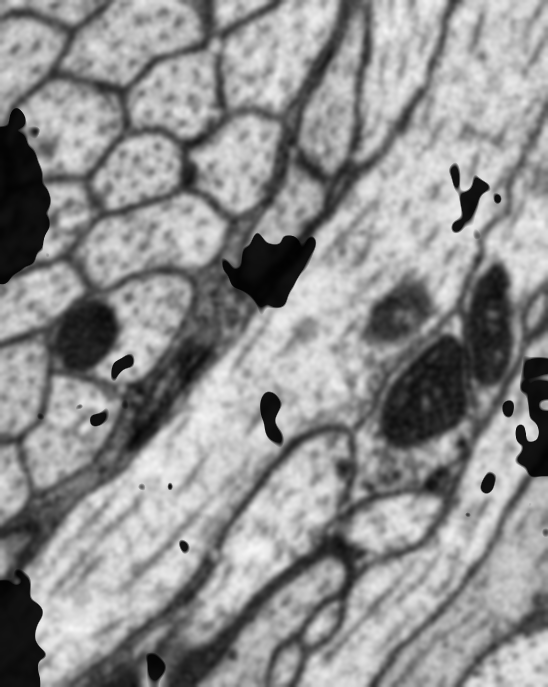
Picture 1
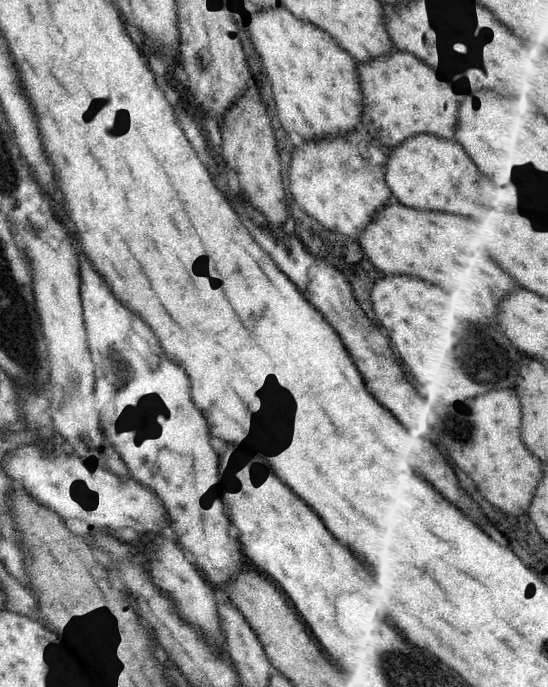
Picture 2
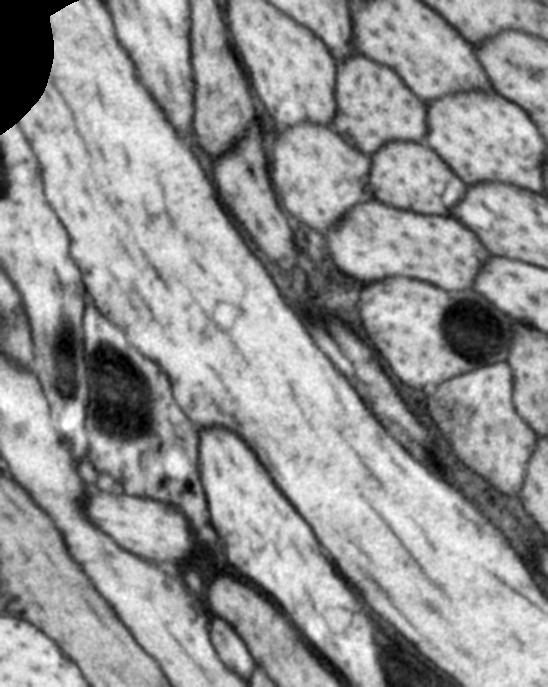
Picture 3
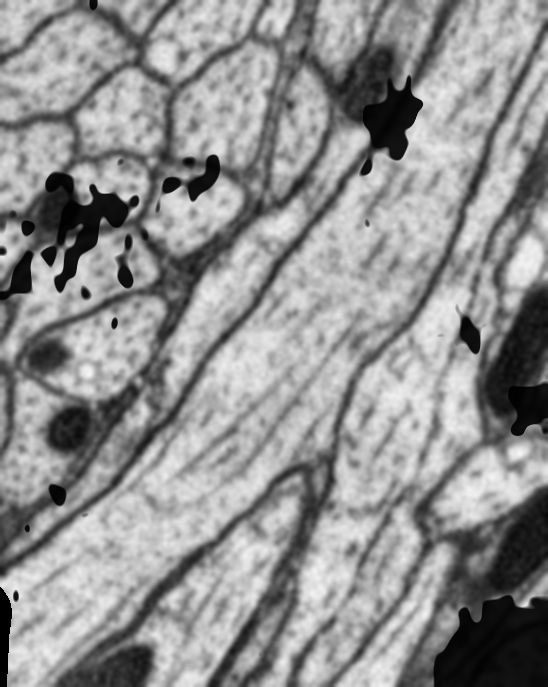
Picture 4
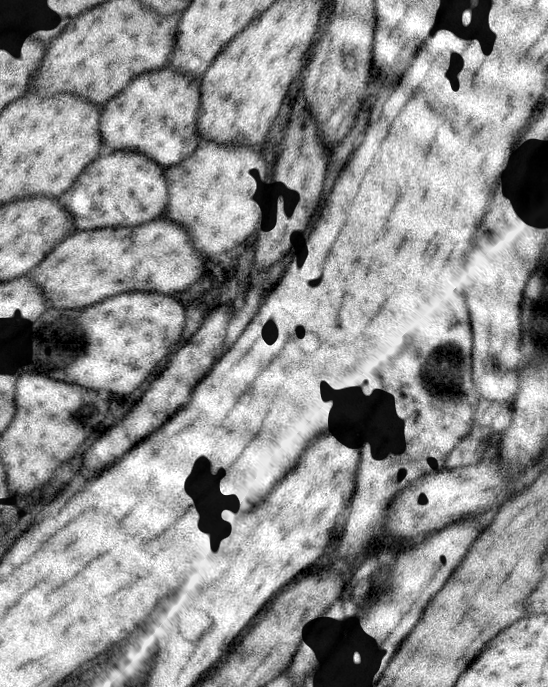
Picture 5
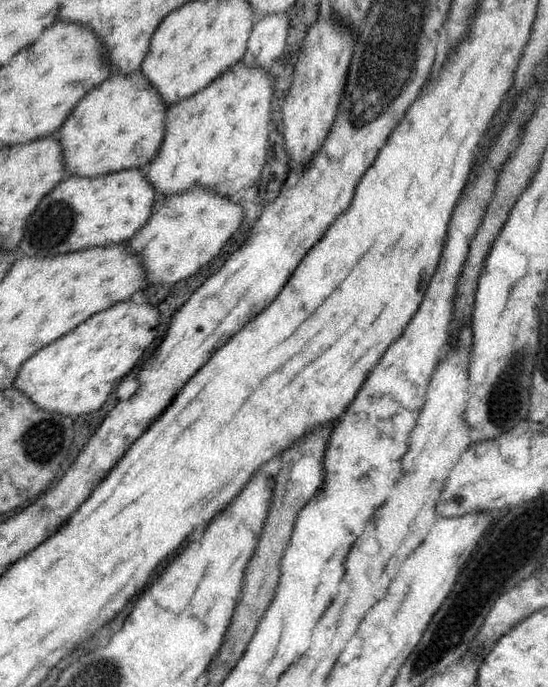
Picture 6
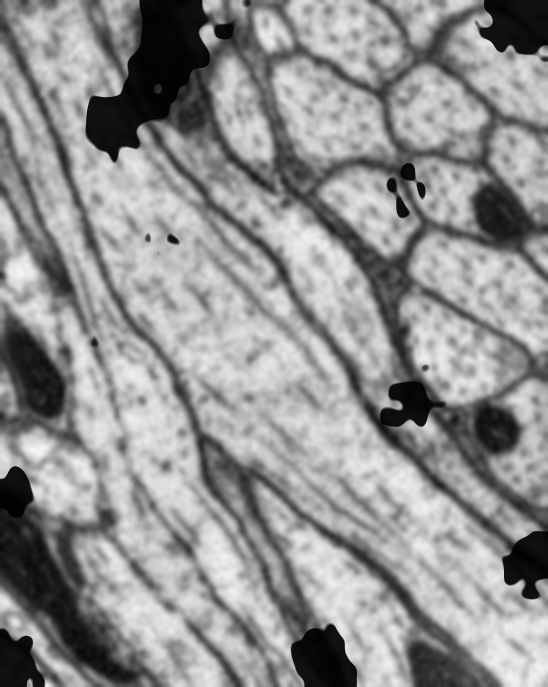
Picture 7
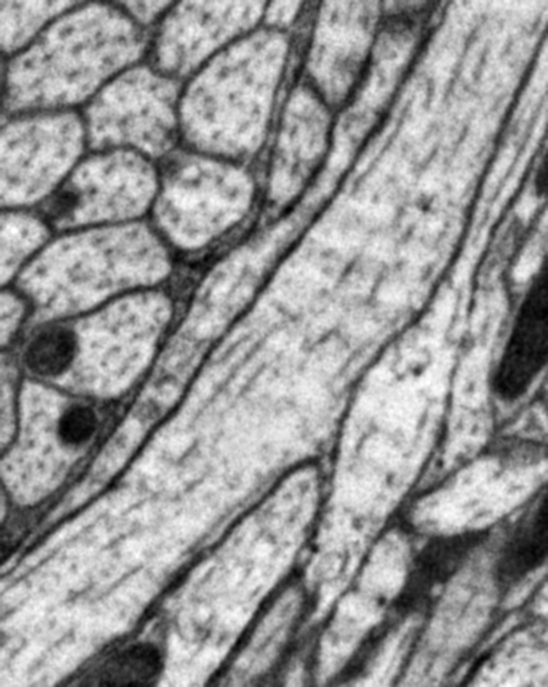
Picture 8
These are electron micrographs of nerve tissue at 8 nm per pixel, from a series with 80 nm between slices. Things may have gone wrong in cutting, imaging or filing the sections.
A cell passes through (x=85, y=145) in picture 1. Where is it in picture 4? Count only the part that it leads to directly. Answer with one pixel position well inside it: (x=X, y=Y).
(x=4, y=169)

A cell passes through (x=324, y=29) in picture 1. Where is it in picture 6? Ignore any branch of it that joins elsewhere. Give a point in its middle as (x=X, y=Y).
(x=217, y=139)

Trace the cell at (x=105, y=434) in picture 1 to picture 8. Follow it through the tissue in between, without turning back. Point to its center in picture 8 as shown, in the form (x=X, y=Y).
(x=55, y=430)

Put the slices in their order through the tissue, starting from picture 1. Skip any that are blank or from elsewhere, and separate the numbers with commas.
1, 3, 5, 2, 8, 4, 7, 6

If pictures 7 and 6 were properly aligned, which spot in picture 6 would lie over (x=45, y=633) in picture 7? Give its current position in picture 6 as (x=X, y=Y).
(x=492, y=617)

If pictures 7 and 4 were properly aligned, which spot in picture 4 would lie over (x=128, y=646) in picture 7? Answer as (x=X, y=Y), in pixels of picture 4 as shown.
(x=420, y=644)

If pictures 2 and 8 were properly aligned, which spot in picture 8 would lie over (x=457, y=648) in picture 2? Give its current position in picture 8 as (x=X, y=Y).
(x=87, y=639)

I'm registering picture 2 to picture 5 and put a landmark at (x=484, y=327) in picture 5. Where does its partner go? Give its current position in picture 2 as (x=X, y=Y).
(x=69, y=322)

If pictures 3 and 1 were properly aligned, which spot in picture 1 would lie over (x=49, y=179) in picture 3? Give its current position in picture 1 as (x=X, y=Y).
(x=500, y=184)

